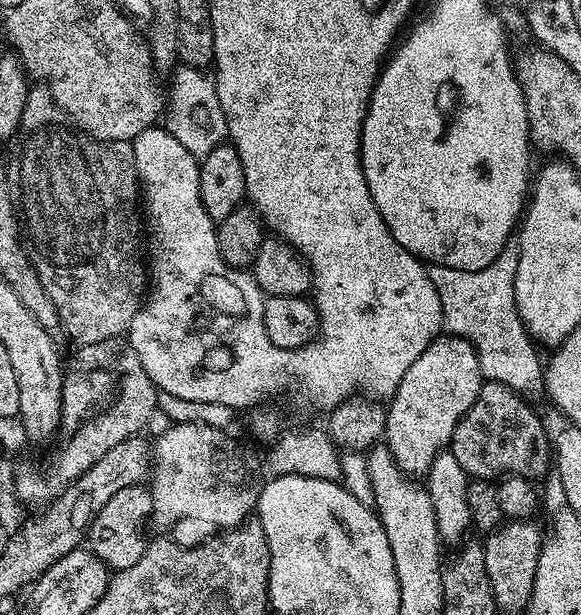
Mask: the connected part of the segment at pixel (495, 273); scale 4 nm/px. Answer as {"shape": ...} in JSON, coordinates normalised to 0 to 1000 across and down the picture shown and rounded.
{"shape":[[[881,390],[861,416],[840,429],[840,436],[806,442],[740,429],[733,433],[733,441],[744,462],[750,462],[750,481],[757,481],[766,541],[792,546],[812,559],[826,585],[831,616],[867,624],[900,644],[931,642],[936,634],[936,589],[926,584],[928,564],[905,538],[888,501],[890,428],[892,395]]]}

